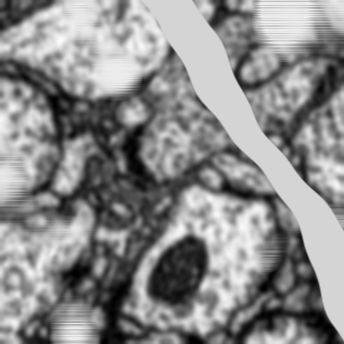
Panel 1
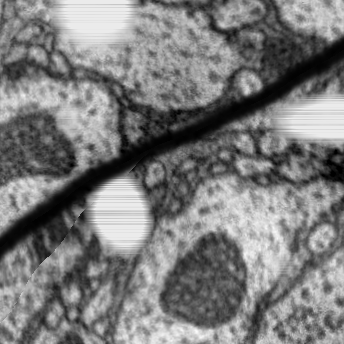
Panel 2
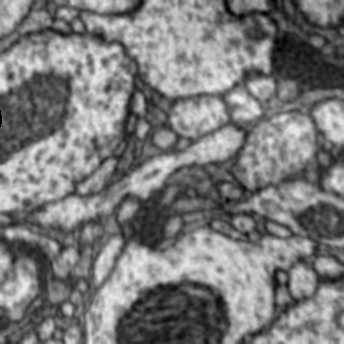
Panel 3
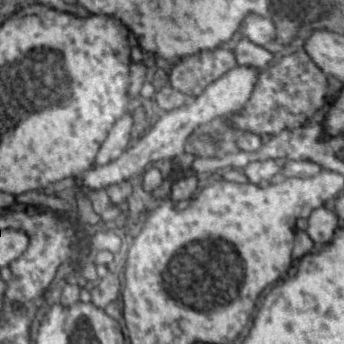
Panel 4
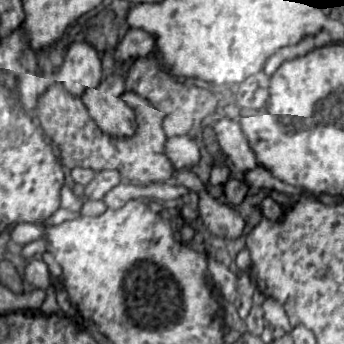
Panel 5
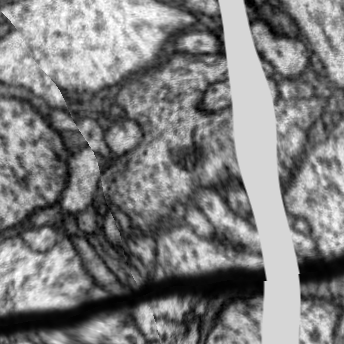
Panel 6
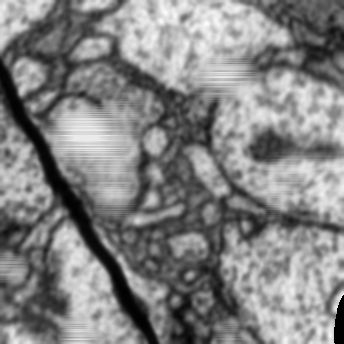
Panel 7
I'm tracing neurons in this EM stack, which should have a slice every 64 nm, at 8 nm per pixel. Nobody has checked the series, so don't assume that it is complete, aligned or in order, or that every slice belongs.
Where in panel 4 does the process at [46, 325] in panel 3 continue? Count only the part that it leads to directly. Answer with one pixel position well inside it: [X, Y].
[70, 296]

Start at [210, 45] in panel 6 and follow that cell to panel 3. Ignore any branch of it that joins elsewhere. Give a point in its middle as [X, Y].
[261, 87]

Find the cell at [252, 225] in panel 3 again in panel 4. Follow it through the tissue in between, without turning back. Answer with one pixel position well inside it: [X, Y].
[258, 171]

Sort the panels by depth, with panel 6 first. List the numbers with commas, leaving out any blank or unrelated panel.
6, 1, 7, 5, 2, 4, 3

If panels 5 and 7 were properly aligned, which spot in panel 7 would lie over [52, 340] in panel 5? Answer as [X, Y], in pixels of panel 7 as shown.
[28, 342]

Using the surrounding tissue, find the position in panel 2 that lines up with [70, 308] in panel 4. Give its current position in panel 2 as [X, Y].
[58, 319]

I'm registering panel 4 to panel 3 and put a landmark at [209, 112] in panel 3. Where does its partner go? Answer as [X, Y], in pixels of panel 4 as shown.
[210, 65]

